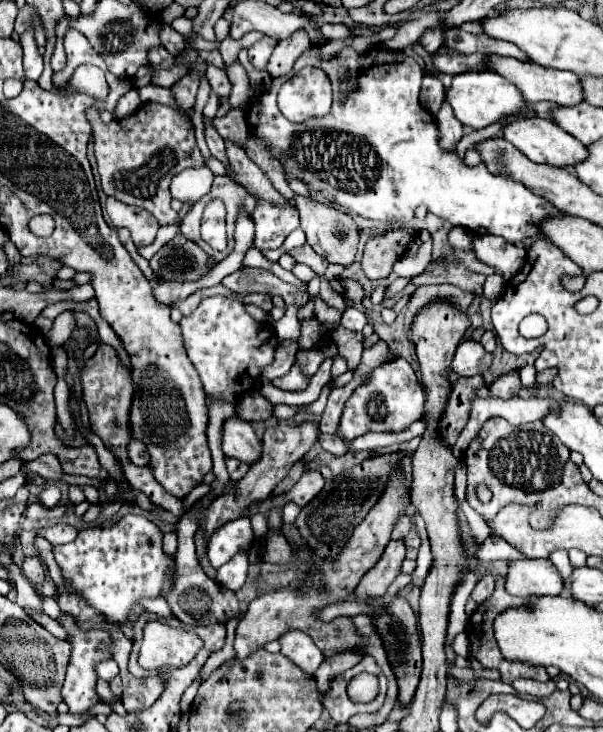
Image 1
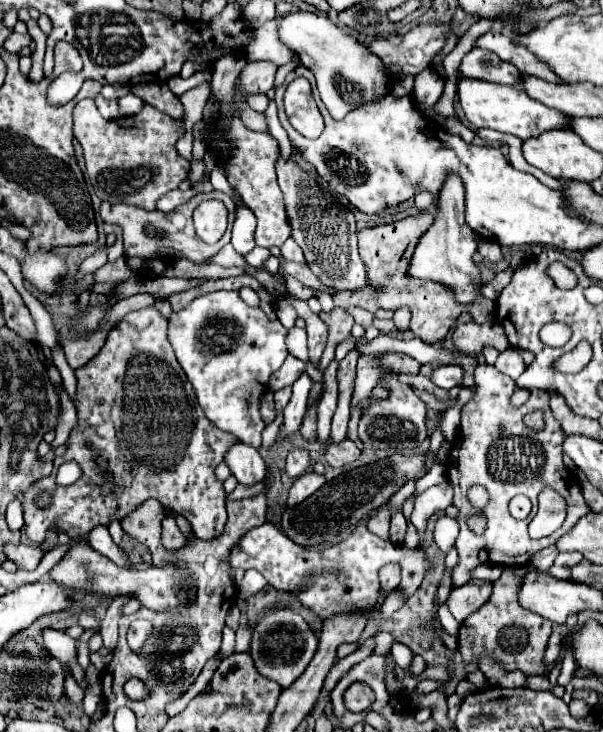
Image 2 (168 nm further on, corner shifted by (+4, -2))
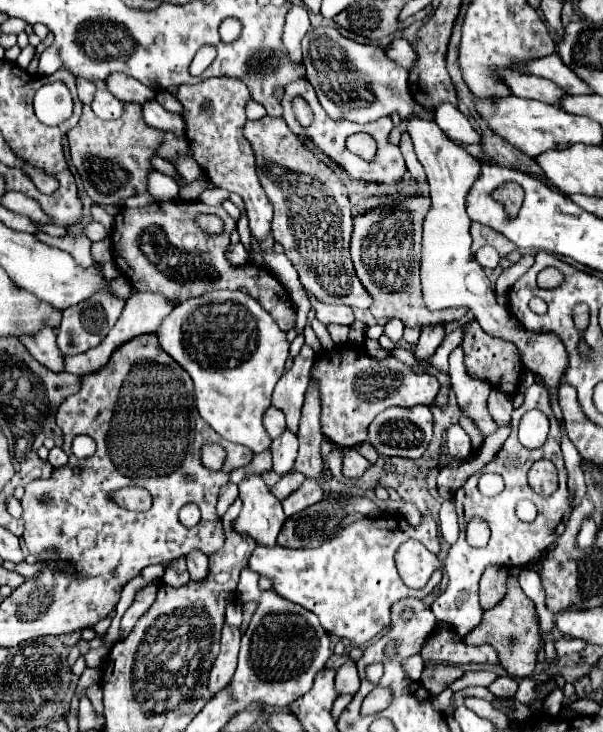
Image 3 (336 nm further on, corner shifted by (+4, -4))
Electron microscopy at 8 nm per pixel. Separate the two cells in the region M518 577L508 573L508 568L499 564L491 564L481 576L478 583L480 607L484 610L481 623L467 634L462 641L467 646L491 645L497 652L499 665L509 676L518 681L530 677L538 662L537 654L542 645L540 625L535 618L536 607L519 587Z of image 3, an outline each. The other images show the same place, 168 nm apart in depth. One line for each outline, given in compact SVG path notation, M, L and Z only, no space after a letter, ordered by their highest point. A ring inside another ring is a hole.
M499 564L486 567L478 583L478 597L483 610L492 609L507 595L508 574L508 568Z
M508 574L507 595L504 596L495 607L484 610L481 623L467 634L462 641L467 646L491 645L497 652L499 665L507 671L509 676L518 681L530 677L538 662L537 654L542 645L540 625L535 618L536 607L527 595L519 587L518 577Z

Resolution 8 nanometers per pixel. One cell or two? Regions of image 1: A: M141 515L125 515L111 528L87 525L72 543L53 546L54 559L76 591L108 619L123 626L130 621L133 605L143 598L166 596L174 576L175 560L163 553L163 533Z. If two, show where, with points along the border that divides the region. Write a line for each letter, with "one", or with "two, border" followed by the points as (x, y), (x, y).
A: one

